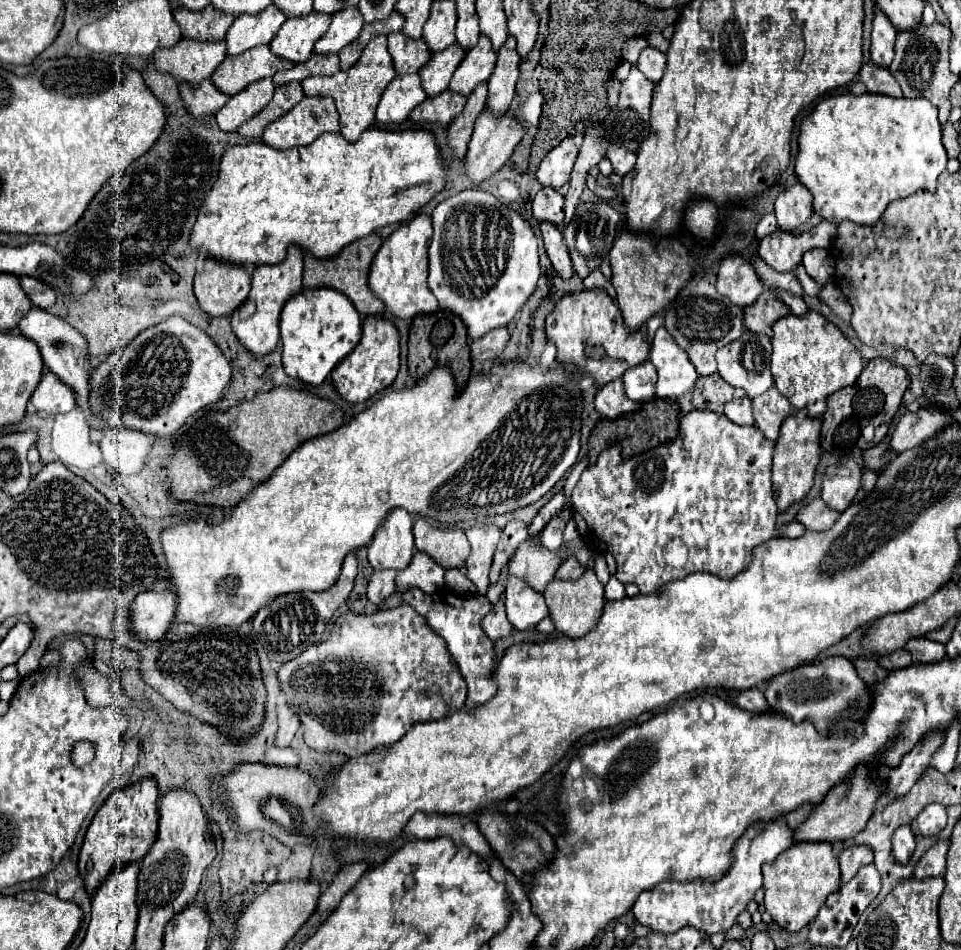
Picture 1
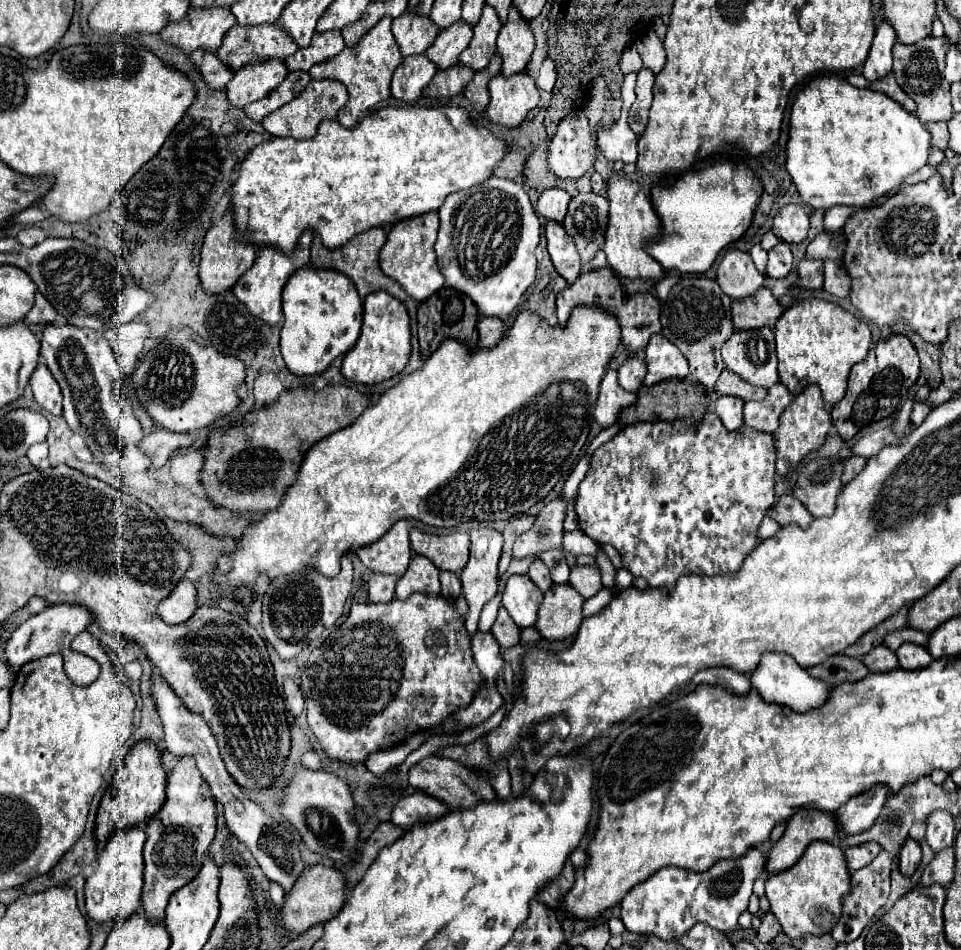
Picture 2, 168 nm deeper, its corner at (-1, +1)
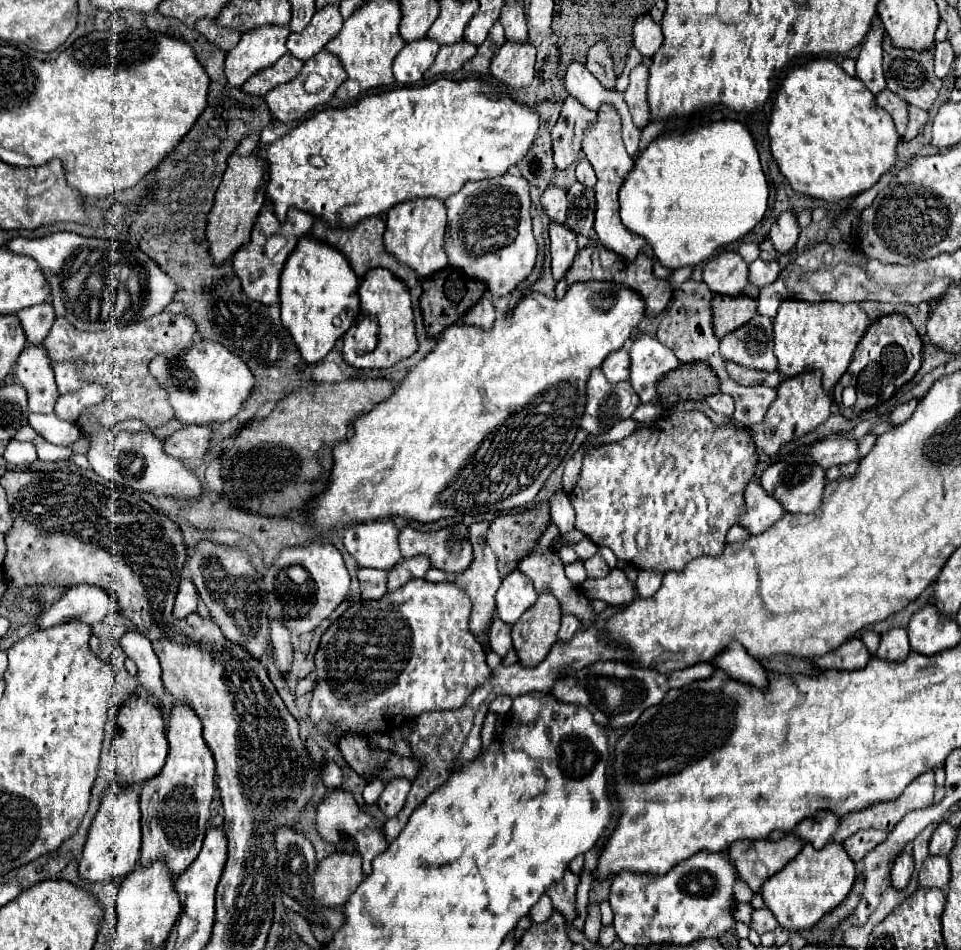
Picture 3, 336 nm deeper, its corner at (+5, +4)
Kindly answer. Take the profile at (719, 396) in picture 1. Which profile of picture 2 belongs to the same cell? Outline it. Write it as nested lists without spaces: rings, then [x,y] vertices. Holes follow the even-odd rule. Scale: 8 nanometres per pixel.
[[[723,369],[719,381],[717,381],[717,395],[735,395],[743,401],[761,401],[767,397],[767,389],[759,389],[747,381],[743,381],[739,375],[731,373],[729,369]]]

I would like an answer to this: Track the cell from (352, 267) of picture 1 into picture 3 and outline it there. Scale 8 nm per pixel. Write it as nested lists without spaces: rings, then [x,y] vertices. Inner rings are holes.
[[[365,218],[365,222],[353,226],[353,230],[329,230],[329,226],[325,226],[325,222],[319,222],[315,220],[313,228],[311,228],[311,238],[319,240],[319,242],[325,242],[333,248],[337,248],[341,254],[345,254],[345,258],[349,260],[353,272],[357,274],[357,278],[363,278],[371,268],[387,268],[391,270],[409,290],[415,288],[419,284],[419,278],[413,276],[413,270],[409,270],[407,266],[401,266],[401,262],[397,262],[391,254],[385,254],[385,248],[383,248],[383,232],[385,232],[385,222],[383,218]]]

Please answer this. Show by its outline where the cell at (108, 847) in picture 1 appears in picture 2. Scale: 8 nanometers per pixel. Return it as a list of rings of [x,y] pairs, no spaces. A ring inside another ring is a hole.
[[[147,739],[135,743],[125,757],[125,765],[117,771],[115,781],[109,785],[107,793],[101,799],[97,813],[97,827],[95,827],[97,841],[105,843],[121,827],[145,825],[145,821],[149,821],[165,803],[165,783],[167,783],[167,773],[157,745]]]

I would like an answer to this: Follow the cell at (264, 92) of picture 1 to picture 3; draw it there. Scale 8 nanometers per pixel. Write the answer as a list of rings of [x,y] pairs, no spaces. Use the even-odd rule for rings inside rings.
[[[263,26],[261,30],[251,30],[249,34],[241,34],[241,40],[237,44],[237,48],[233,48],[233,52],[227,54],[225,60],[225,76],[229,86],[233,88],[241,88],[253,74],[273,66],[287,50],[285,50],[285,38],[289,36],[289,28],[285,26]]]

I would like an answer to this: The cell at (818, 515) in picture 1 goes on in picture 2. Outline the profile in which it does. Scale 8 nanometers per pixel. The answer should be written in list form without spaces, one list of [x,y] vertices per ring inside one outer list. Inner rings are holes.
[[[781,495],[777,499],[777,503],[767,511],[767,515],[771,519],[775,519],[781,527],[785,527],[789,523],[797,523],[801,527],[807,527],[813,521],[807,507],[799,499],[795,499],[793,495]]]

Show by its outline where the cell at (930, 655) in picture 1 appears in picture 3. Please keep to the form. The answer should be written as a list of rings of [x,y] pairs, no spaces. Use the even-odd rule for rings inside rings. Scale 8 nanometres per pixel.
[[[893,628],[885,634],[881,634],[881,646],[875,652],[877,658],[889,660],[889,662],[903,662],[911,652],[907,632],[903,628]]]

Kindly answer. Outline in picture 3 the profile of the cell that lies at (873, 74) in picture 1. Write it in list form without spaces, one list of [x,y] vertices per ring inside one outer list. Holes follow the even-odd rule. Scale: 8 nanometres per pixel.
[[[889,88],[881,90],[881,92],[875,96],[875,100],[877,100],[877,104],[879,104],[883,110],[887,110],[887,112],[893,116],[895,126],[897,126],[897,132],[899,132],[901,138],[903,138],[905,132],[907,132],[907,122],[909,122],[909,104],[907,104],[901,96],[897,96],[895,92],[891,92]]]

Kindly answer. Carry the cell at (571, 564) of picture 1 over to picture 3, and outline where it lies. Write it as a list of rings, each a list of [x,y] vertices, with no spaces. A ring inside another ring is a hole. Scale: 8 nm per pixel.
[[[601,556],[587,558],[583,562],[583,566],[585,566],[585,572],[587,572],[587,578],[603,578],[609,572],[609,566],[605,564],[605,560]]]

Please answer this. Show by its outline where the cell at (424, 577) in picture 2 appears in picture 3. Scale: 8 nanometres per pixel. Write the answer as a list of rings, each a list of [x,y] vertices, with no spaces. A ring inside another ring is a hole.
[[[423,554],[421,556],[413,556],[413,558],[405,558],[395,568],[389,570],[387,588],[389,590],[397,590],[397,588],[401,588],[405,582],[409,582],[413,578],[425,578],[429,568],[431,568],[431,562]]]

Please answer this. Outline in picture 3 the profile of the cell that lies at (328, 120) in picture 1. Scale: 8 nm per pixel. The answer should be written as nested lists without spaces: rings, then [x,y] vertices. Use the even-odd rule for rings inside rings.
[[[321,52],[321,54],[317,54],[317,58],[309,60],[309,62],[303,66],[301,74],[299,74],[291,84],[287,82],[285,86],[279,86],[277,90],[269,92],[269,96],[265,96],[265,102],[267,102],[267,108],[269,108],[271,116],[273,116],[277,122],[281,122],[281,124],[291,124],[291,122],[299,120],[301,116],[305,116],[307,112],[315,110],[317,106],[325,106],[325,104],[333,98],[335,90],[337,90],[345,80],[347,80],[347,78],[345,78],[345,70],[341,70],[341,62],[337,62],[337,58],[333,58],[333,54]]]

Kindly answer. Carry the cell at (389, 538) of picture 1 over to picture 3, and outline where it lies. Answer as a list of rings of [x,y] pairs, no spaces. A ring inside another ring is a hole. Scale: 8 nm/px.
[[[391,520],[367,522],[345,530],[345,548],[359,566],[391,570],[403,558],[397,536],[399,530]]]

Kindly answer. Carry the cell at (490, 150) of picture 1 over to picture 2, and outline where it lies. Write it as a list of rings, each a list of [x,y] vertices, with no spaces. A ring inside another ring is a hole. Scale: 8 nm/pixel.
[[[527,71],[511,77],[497,73],[489,81],[489,93],[491,101],[487,105],[487,113],[491,121],[503,127],[517,127],[539,103],[539,91]]]

